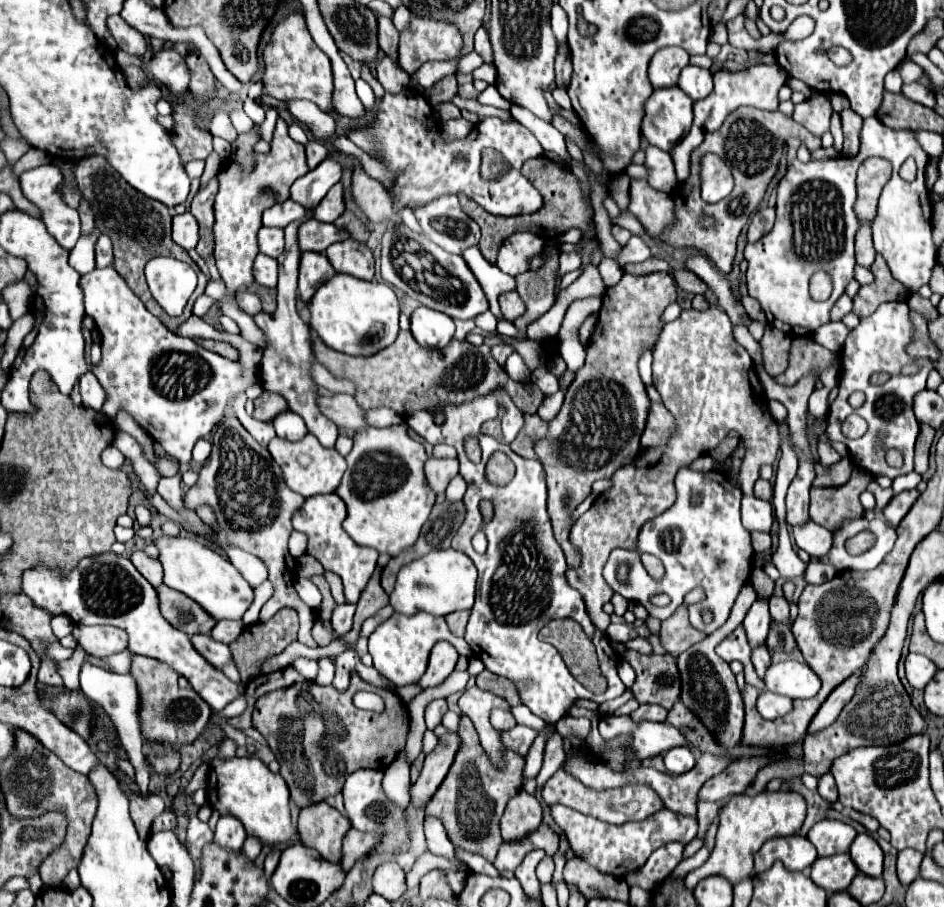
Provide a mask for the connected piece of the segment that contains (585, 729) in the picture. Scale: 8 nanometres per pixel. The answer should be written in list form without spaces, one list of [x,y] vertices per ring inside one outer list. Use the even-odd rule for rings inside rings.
[[[565,716],[563,720],[559,720],[555,724],[557,732],[561,736],[577,736],[581,740],[587,738],[589,734],[589,720],[587,718],[573,718],[573,716]]]

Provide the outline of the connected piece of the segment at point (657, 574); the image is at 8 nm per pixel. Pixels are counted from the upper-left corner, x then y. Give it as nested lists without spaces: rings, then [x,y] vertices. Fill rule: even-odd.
[[[641,556],[641,562],[643,562],[645,570],[647,570],[655,580],[663,578],[663,564],[661,564],[655,556]]]

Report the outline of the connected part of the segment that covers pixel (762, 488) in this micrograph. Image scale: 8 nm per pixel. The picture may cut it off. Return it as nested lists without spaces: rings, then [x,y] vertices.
[[[757,480],[755,482],[755,496],[757,498],[761,498],[761,500],[771,500],[771,496],[773,496],[773,486],[771,486],[771,482],[767,482],[767,480]]]

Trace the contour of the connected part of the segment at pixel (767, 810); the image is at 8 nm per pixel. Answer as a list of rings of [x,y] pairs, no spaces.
[[[761,792],[757,796],[731,796],[719,812],[719,830],[715,838],[715,848],[707,862],[685,876],[685,888],[695,890],[701,878],[711,874],[723,874],[731,884],[741,882],[747,876],[753,876],[753,854],[775,836],[793,836],[799,832],[805,820],[805,800],[797,792]]]

